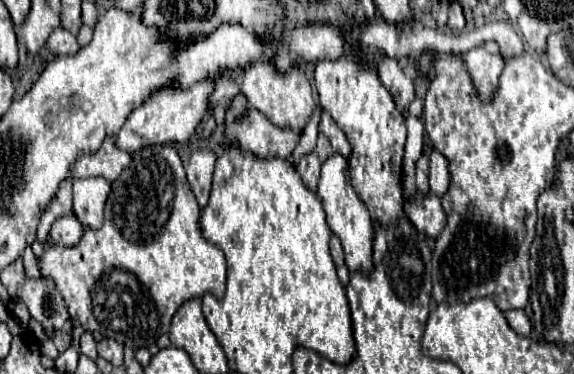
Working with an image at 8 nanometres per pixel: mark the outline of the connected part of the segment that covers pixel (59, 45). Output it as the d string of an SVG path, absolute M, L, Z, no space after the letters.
M56 28L56 30L50 34L46 46L50 48L50 52L54 52L54 54L58 54L58 56L76 54L76 52L80 50L76 36L72 36L72 34L70 34L68 30L64 30L64 28Z

